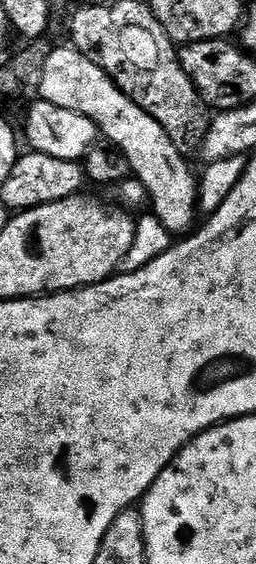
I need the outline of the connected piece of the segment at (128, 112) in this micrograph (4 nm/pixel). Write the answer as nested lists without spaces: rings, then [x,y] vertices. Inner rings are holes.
[[[55,47],[52,55],[46,60],[45,69],[42,72],[41,83],[37,88],[40,98],[49,103],[53,103],[57,107],[65,107],[69,111],[77,111],[77,115],[85,115],[94,123],[96,130],[100,134],[103,133],[108,142],[116,145],[125,155],[125,159],[129,159],[129,167],[131,168],[134,180],[143,184],[143,189],[147,192],[149,205],[152,205],[153,215],[157,219],[161,219],[161,223],[165,223],[167,230],[173,235],[187,235],[196,228],[195,213],[199,209],[199,181],[197,173],[187,166],[184,150],[178,149],[173,143],[173,139],[169,139],[169,135],[165,135],[165,127],[161,127],[161,123],[157,123],[157,119],[153,119],[153,115],[149,115],[141,107],[137,107],[137,103],[133,103],[133,99],[129,99],[126,95],[115,86],[115,80],[105,71],[101,71],[101,67],[97,67],[97,63],[93,63],[80,53],[74,47]]]

